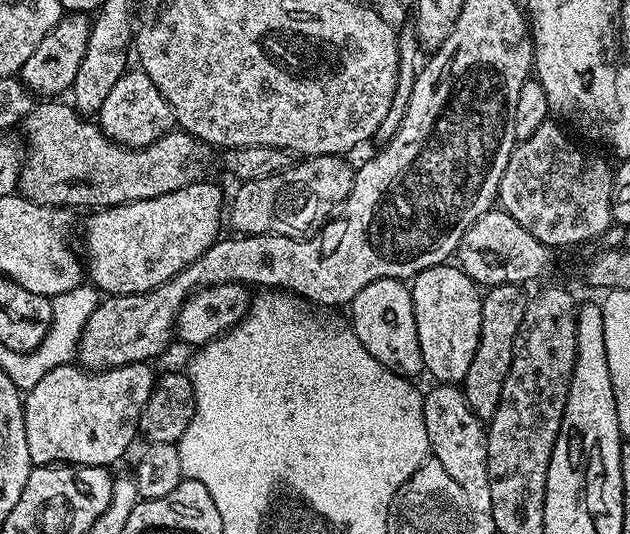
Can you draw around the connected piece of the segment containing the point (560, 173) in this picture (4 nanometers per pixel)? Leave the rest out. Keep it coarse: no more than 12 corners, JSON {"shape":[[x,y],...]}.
{"shape":[[559,120],[507,154],[498,205],[544,245],[613,228],[613,170]]}

